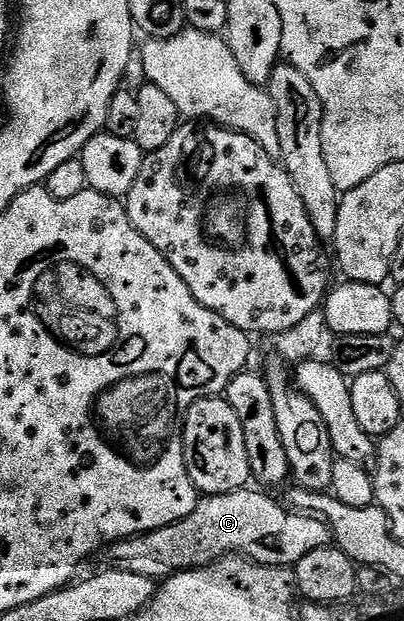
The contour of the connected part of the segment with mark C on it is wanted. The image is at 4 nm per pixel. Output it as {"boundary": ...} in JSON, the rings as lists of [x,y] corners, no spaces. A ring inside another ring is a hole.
{"boundary":[[[244,487],[238,492],[218,496],[202,495],[187,518],[109,545],[103,552],[104,563],[111,568],[131,570],[131,574],[168,578],[190,568],[205,568],[215,560],[236,553],[268,568],[288,569],[307,558],[311,550],[323,550],[334,543],[333,532],[326,520],[295,512],[280,499],[272,500],[265,493],[268,491],[249,491]]]}

